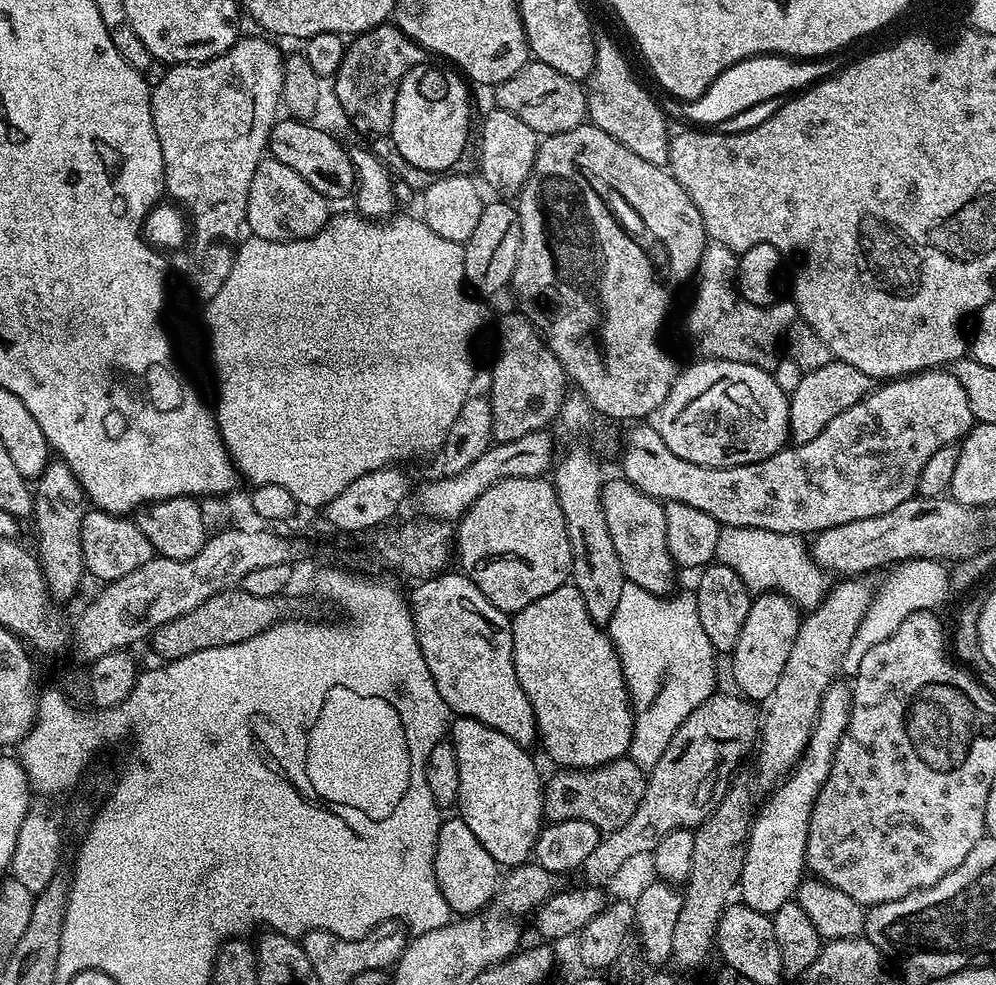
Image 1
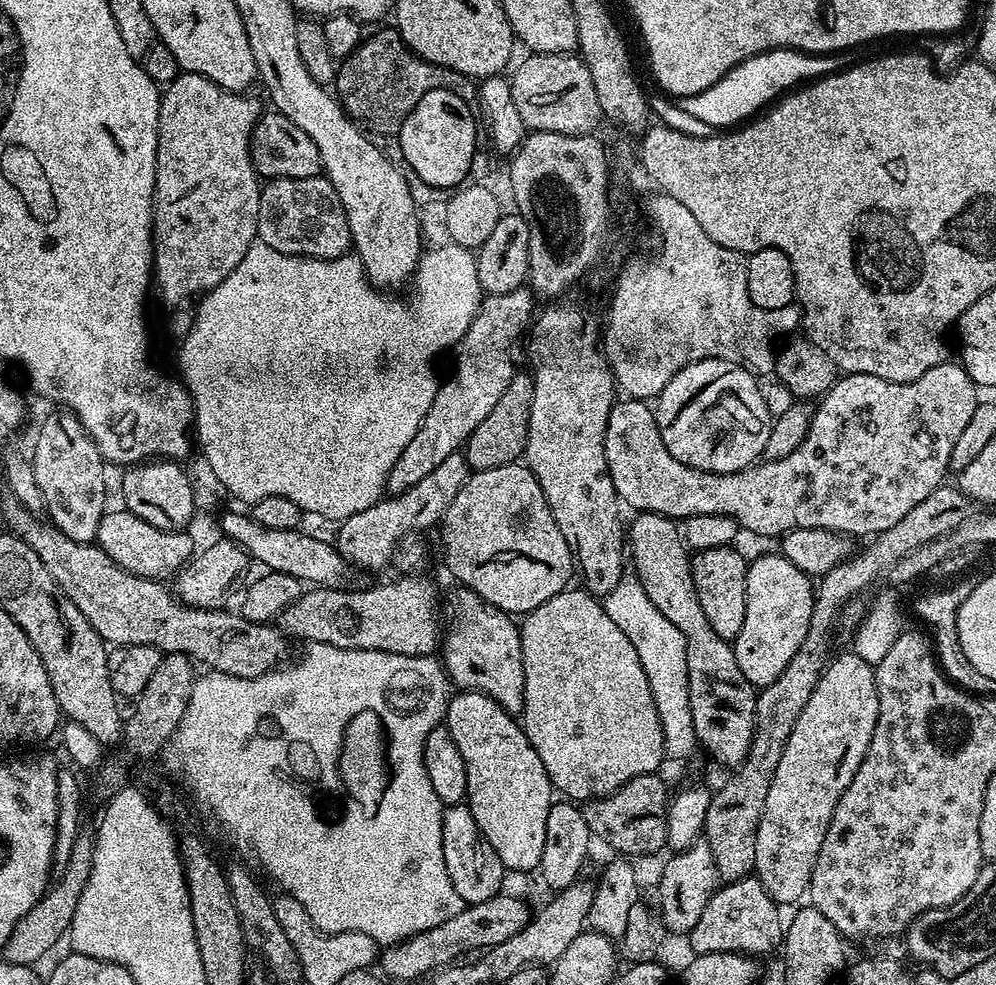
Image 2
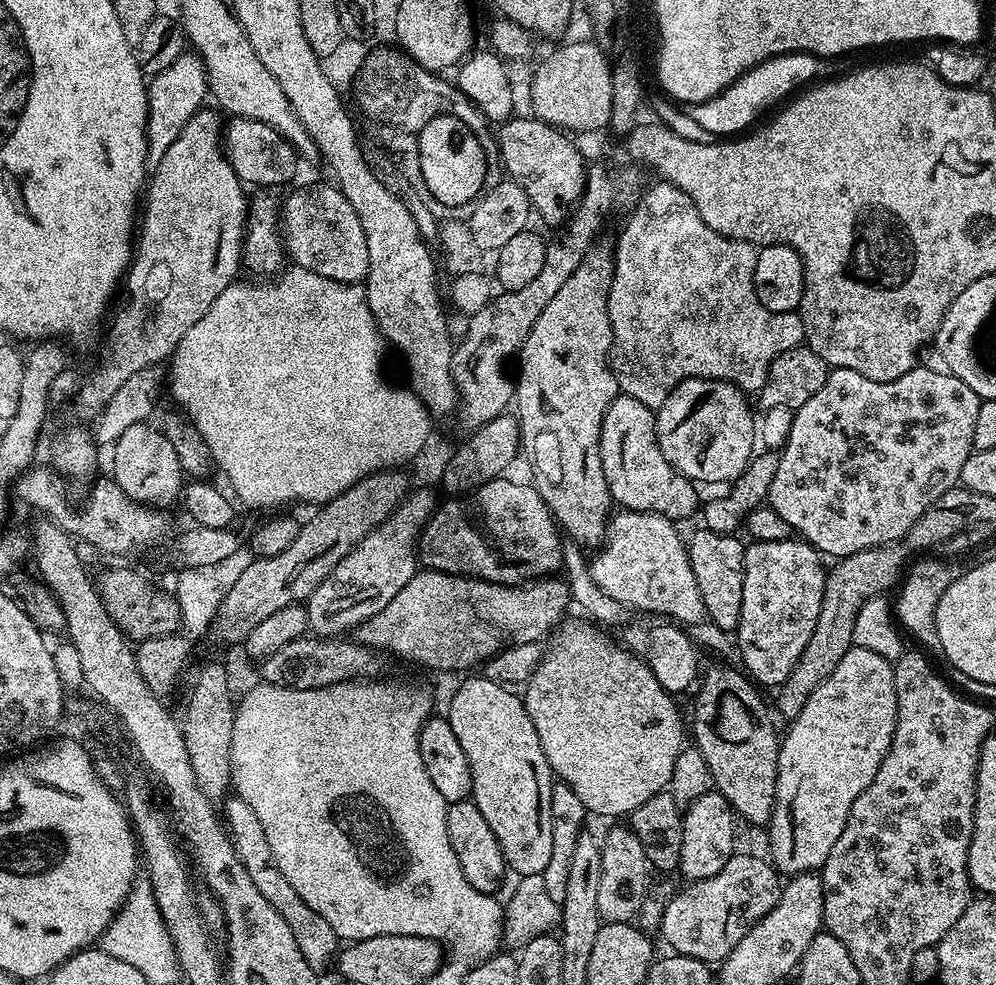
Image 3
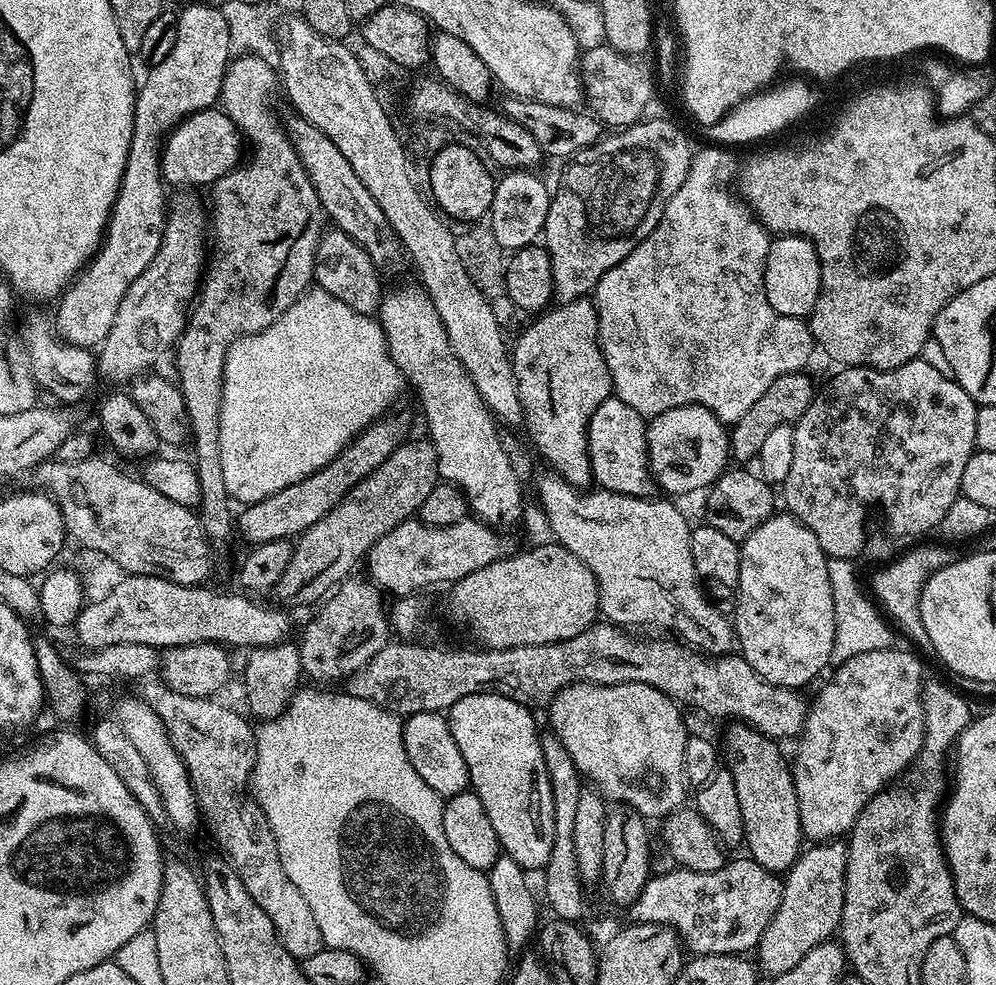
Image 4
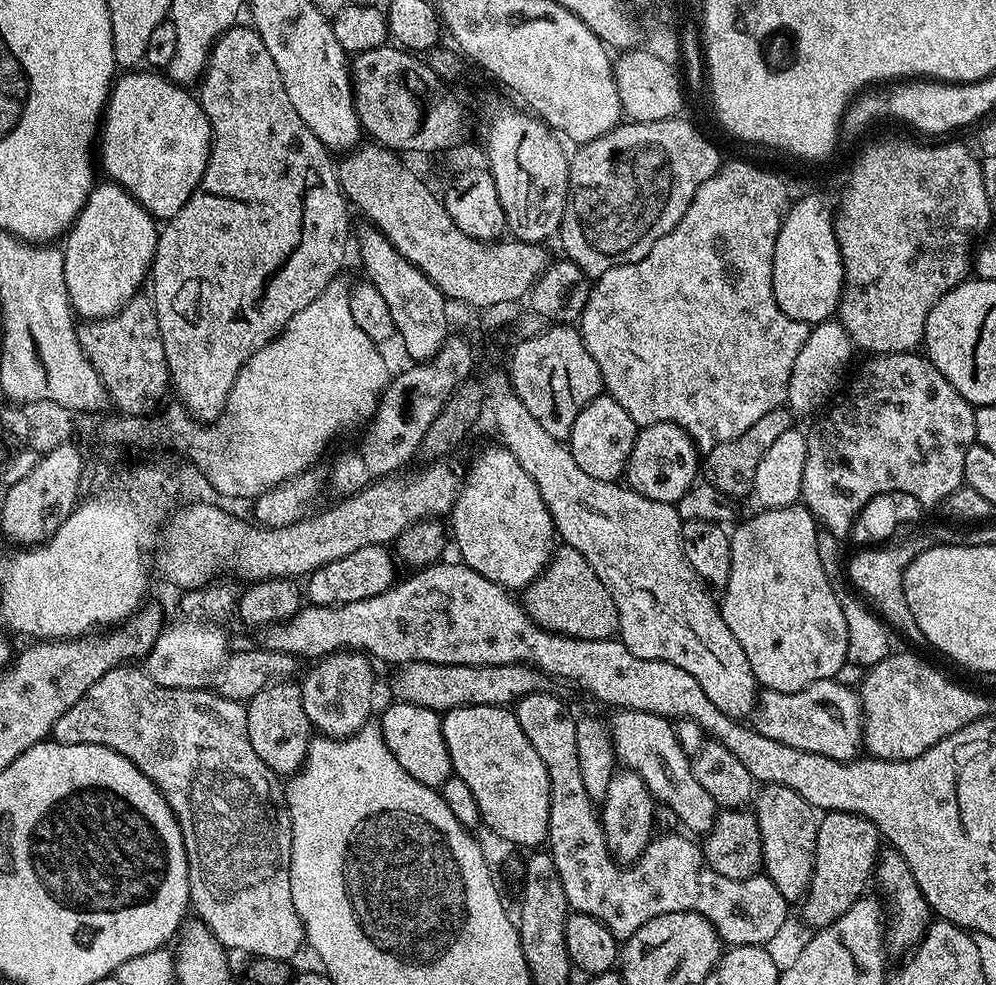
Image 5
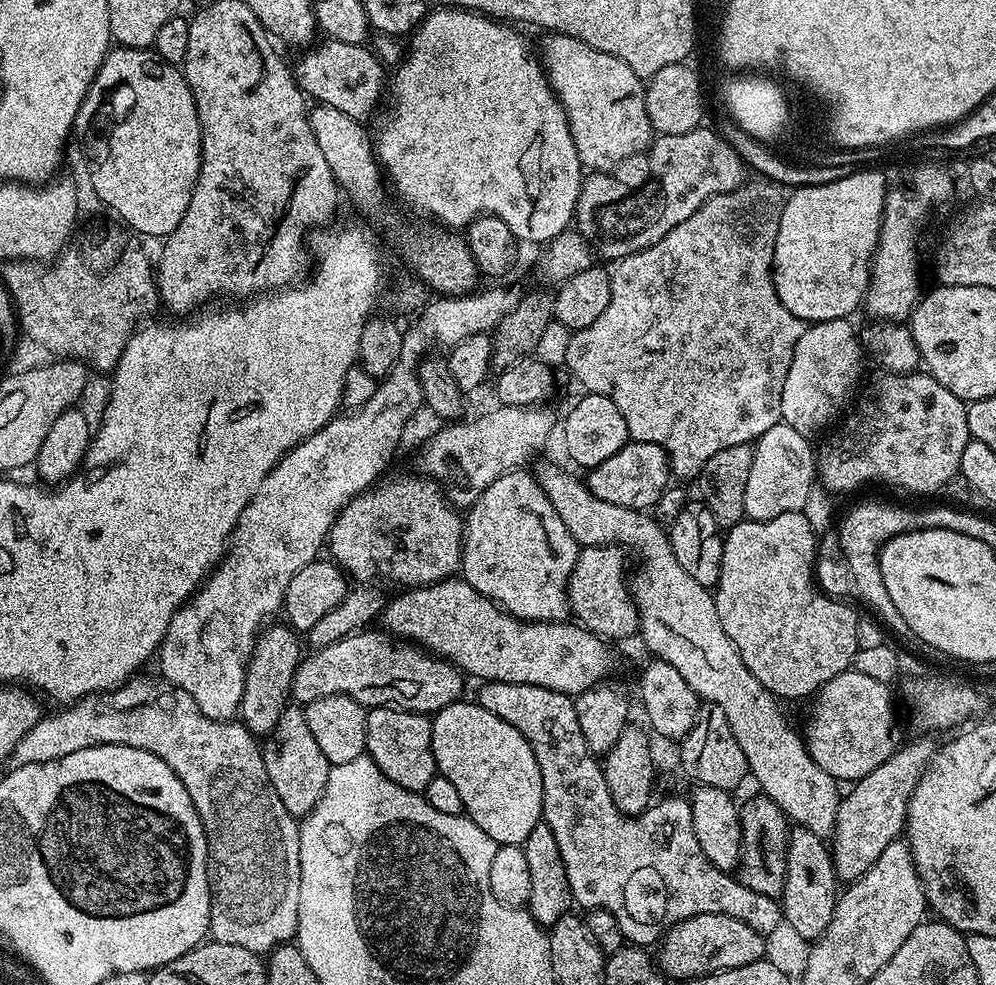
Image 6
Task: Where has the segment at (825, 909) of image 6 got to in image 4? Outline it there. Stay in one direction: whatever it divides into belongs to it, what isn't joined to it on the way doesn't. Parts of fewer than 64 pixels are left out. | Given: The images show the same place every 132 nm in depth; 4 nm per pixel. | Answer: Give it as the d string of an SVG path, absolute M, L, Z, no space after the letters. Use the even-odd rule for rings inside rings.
M739 722L729 723L724 732L724 748L722 744L722 760L726 771L734 778L734 791L738 793L738 807L742 810L742 826L744 827L743 843L748 844L747 855L758 862L766 870L777 874L787 873L802 851L805 843L804 832L798 818L798 794L796 783L792 777L790 760L780 753L781 745L771 736L763 736L756 728Z

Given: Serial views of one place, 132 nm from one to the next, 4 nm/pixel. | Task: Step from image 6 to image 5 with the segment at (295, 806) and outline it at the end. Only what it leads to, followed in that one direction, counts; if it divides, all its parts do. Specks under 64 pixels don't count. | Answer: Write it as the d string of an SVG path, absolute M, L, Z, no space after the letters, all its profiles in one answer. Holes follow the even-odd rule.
M299 683L270 684L258 690L258 694L254 694L254 698L247 701L246 707L250 746L254 746L254 754L258 754L258 758L262 758L262 762L266 762L268 769L277 777L295 776L304 764L308 744L314 738L314 729L306 718L306 709L302 707Z

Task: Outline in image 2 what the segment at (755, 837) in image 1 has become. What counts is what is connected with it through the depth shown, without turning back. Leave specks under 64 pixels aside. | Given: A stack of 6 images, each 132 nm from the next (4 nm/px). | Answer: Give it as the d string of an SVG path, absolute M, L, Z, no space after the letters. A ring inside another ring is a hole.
M852 650L842 653L837 660L827 661L802 714L798 714L798 722L794 722L790 742L786 742L786 750L782 750L778 770L774 770L770 794L766 794L766 810L762 810L762 822L758 822L754 875L762 882L762 886L776 905L796 906L805 899L808 883L814 874L814 862L818 862L818 850L822 850L822 842L830 826L830 818L834 818L834 810L846 786L850 786L854 774L858 774L858 766L862 766L866 758L866 750L870 746L874 726L878 722L879 709L876 669L873 665L866 663Z

